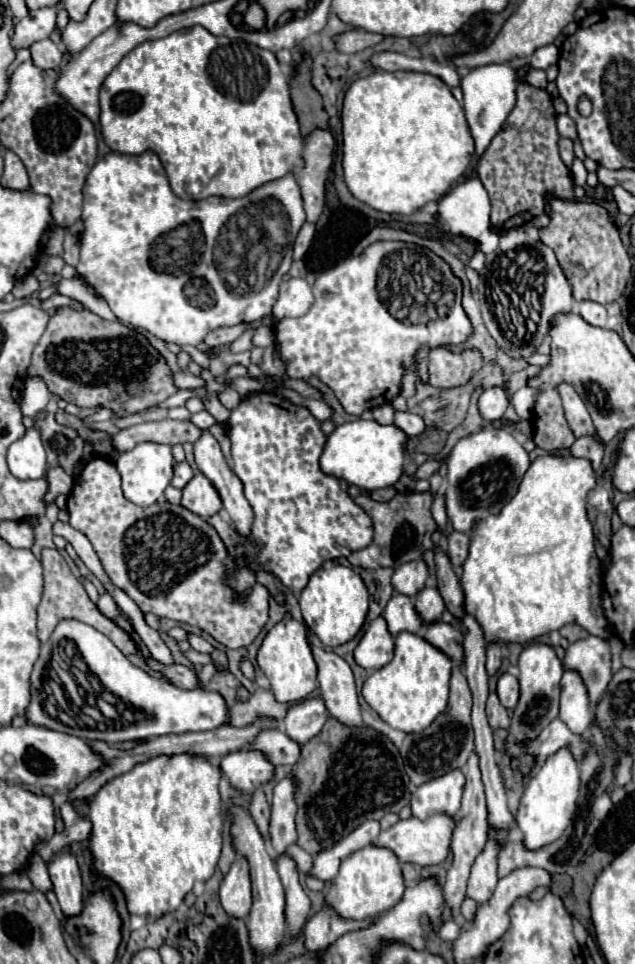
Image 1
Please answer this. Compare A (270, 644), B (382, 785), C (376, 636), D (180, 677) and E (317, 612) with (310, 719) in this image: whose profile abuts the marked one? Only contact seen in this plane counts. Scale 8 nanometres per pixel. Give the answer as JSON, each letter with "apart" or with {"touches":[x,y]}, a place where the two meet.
{"A":{"touches":[300,700]},"B":{"touches":[317,733]},"C":"apart","D":"apart","E":"apart"}

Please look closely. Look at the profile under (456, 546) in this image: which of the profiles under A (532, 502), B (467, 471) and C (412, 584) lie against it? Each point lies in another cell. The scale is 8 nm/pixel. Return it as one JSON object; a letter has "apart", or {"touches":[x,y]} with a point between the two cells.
{"A":{"touches":[469,550]},"B":{"touches":[460,531]},"C":"apart"}

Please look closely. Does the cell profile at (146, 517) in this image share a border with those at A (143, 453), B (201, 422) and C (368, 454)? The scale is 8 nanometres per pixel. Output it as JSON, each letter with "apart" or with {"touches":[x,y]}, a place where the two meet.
{"A":{"touches":[125,495]},"B":"apart","C":"apart"}

